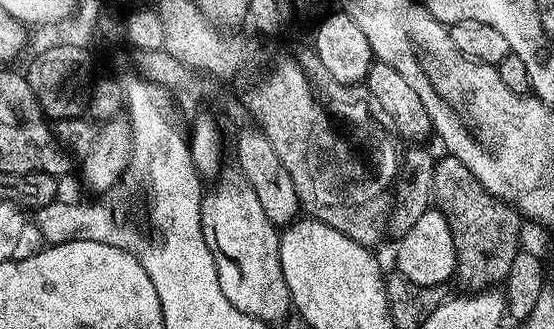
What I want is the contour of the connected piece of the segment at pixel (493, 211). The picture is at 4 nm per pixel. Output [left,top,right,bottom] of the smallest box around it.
[430,155,520,293]

